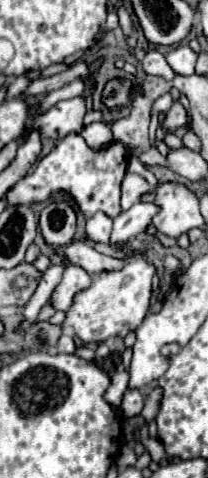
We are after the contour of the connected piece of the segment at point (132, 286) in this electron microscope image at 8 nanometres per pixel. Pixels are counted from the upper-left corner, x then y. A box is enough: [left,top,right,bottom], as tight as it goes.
[65,259,157,343]

